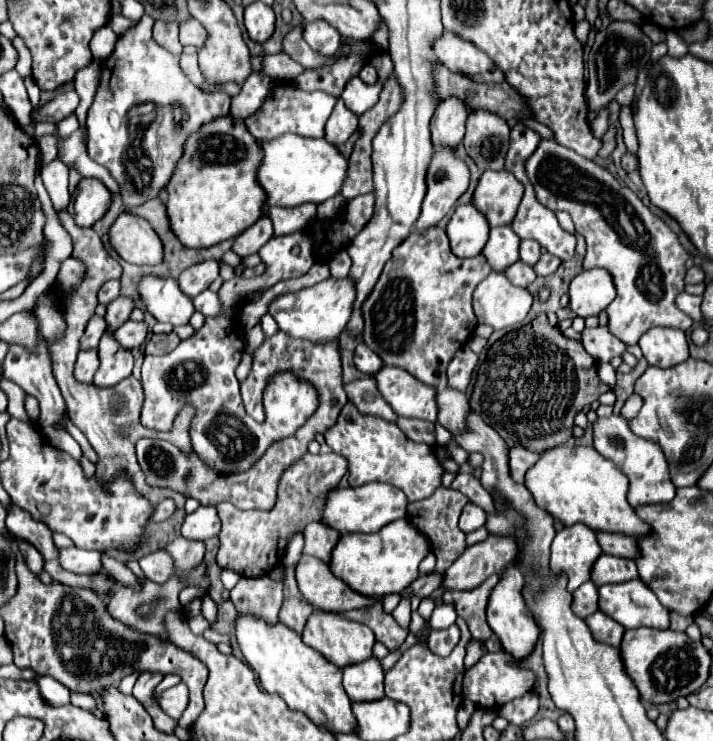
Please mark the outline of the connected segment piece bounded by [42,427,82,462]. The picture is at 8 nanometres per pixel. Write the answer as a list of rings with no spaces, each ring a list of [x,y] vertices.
[[[53,427],[43,428],[42,435],[49,438],[56,447],[69,453],[75,460],[80,462],[81,447],[66,430],[57,430]]]

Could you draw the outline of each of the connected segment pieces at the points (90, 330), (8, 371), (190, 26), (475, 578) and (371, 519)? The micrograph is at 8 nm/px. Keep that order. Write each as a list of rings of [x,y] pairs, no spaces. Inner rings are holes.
[[[93,315],[87,329],[85,329],[85,337],[81,337],[81,349],[91,349],[91,347],[97,347],[99,345],[99,339],[101,339],[101,333],[105,331],[107,323],[103,317],[99,315]]]
[[[39,335],[39,341],[33,349],[27,349],[23,345],[9,345],[7,357],[3,361],[3,377],[17,383],[25,393],[33,395],[39,399],[41,405],[41,417],[39,423],[45,425],[55,425],[55,427],[63,427],[61,425],[61,413],[65,411],[65,401],[61,397],[61,391],[57,389],[57,381],[53,377],[53,367],[51,367],[51,355],[49,355],[49,343],[43,335]]]
[[[189,19],[189,23],[185,21],[181,25],[181,43],[183,45],[195,45],[201,47],[205,41],[205,27],[197,21],[197,19]]]
[[[489,535],[485,541],[467,547],[465,553],[445,571],[445,589],[473,589],[491,575],[503,573],[517,555],[517,541],[509,535]]]
[[[367,483],[361,487],[333,489],[327,493],[321,523],[337,529],[339,533],[377,533],[387,523],[407,515],[407,497],[391,485],[385,483]]]

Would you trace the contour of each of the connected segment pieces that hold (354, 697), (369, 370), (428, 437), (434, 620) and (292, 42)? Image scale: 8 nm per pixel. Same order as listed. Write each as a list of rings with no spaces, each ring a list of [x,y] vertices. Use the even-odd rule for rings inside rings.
[[[379,659],[363,661],[361,665],[351,665],[351,669],[343,669],[343,687],[351,699],[351,703],[377,701],[383,697],[383,669]]]
[[[363,343],[357,345],[353,361],[355,361],[355,367],[357,367],[361,373],[367,373],[367,375],[373,375],[373,373],[377,373],[377,369],[383,367],[383,365],[381,365],[381,359],[379,359],[367,345],[363,345]]]
[[[397,419],[399,429],[415,443],[425,443],[425,445],[437,445],[435,441],[435,423],[431,421],[421,421],[421,419]]]
[[[441,603],[435,607],[433,615],[431,615],[431,627],[433,629],[445,629],[449,625],[453,625],[457,619],[455,607],[451,603]]]
[[[299,23],[299,25],[293,25],[291,31],[285,35],[283,39],[283,53],[289,55],[293,61],[305,65],[307,69],[313,69],[317,65],[323,65],[323,63],[329,63],[333,61],[337,55],[331,55],[331,57],[321,57],[319,53],[315,53],[303,39],[303,27],[305,23]]]

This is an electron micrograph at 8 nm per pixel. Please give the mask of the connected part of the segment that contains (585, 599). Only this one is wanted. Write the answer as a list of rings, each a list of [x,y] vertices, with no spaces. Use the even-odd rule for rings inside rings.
[[[587,581],[585,585],[581,585],[581,589],[573,593],[571,609],[577,617],[583,617],[583,619],[597,611],[597,587],[593,581]]]

